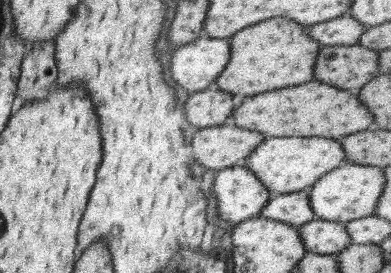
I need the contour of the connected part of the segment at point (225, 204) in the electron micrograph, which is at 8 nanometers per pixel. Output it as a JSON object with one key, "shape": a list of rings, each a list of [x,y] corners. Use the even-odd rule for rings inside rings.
{"shape":[[[243,165],[218,170],[214,175],[212,192],[217,201],[217,215],[235,224],[259,216],[273,195]]]}

